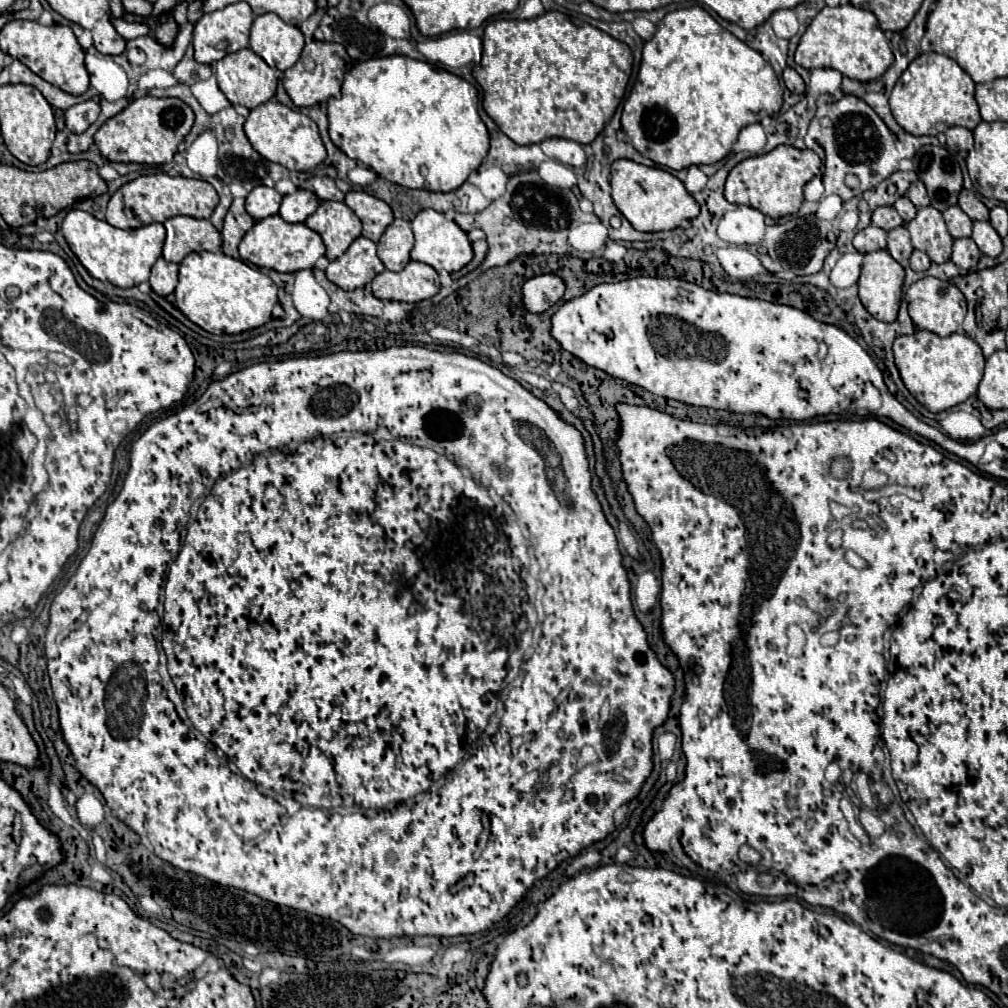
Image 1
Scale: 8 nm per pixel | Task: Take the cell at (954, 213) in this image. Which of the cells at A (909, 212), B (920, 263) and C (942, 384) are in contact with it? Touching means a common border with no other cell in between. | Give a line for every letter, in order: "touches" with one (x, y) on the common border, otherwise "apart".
A: apart
B: apart
C: apart

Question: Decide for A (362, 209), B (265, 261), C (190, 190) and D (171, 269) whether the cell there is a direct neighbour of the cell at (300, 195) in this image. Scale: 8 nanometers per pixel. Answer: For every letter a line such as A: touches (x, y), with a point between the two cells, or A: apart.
A: apart
B: touches (289, 222)
C: apart
D: apart

